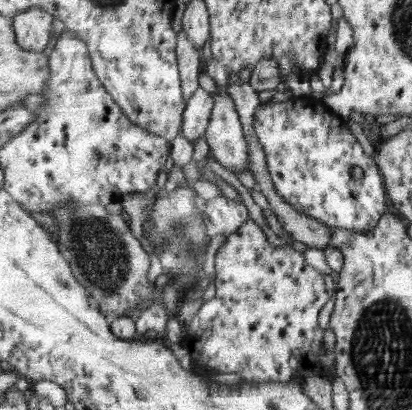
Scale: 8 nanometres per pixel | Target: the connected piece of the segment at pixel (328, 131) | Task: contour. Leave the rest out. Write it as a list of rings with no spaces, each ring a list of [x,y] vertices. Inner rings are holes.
[[[295,94],[284,102],[261,103],[255,112],[254,127],[267,155],[269,173],[275,189],[285,203],[333,229],[365,232],[377,225],[377,218],[385,210],[385,190],[379,176],[380,170],[369,154],[363,152],[363,146],[347,127],[347,119],[338,115],[331,106],[315,100],[311,94]],[[355,166],[363,168],[365,176],[361,180],[355,180],[351,174]]]

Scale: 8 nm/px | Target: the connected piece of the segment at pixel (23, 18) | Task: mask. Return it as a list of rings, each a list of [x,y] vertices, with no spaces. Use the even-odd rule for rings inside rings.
[[[29,8],[14,17],[17,42],[25,50],[42,53],[54,43],[55,17],[45,9]]]

